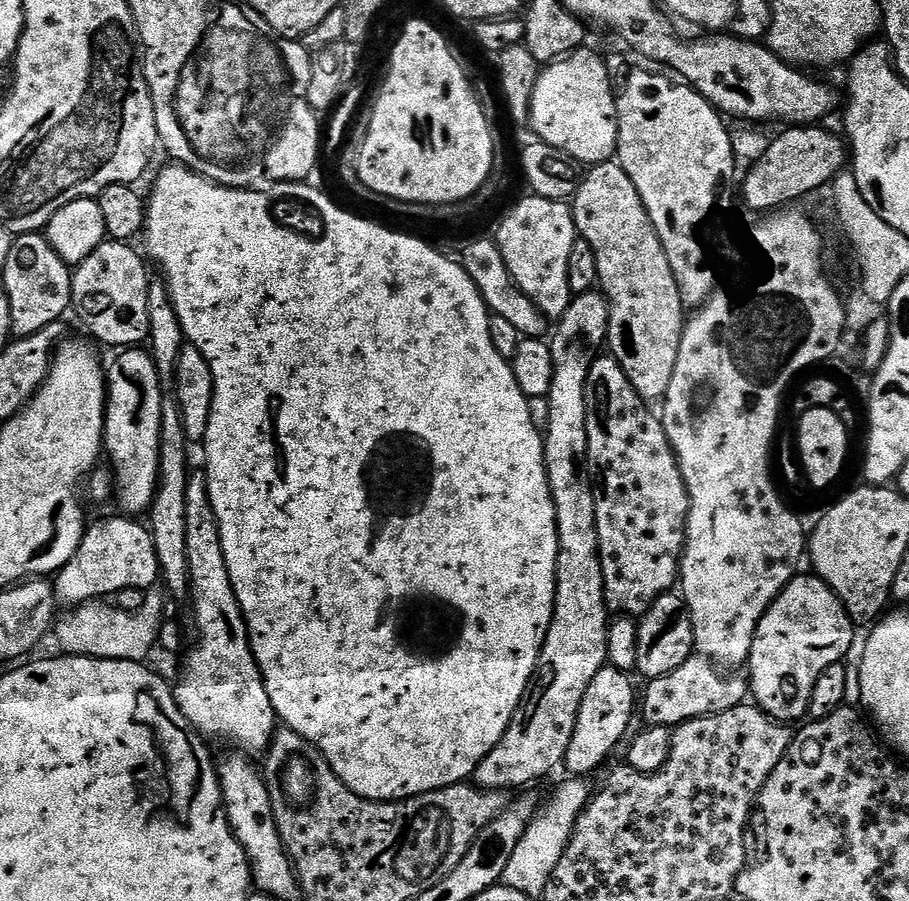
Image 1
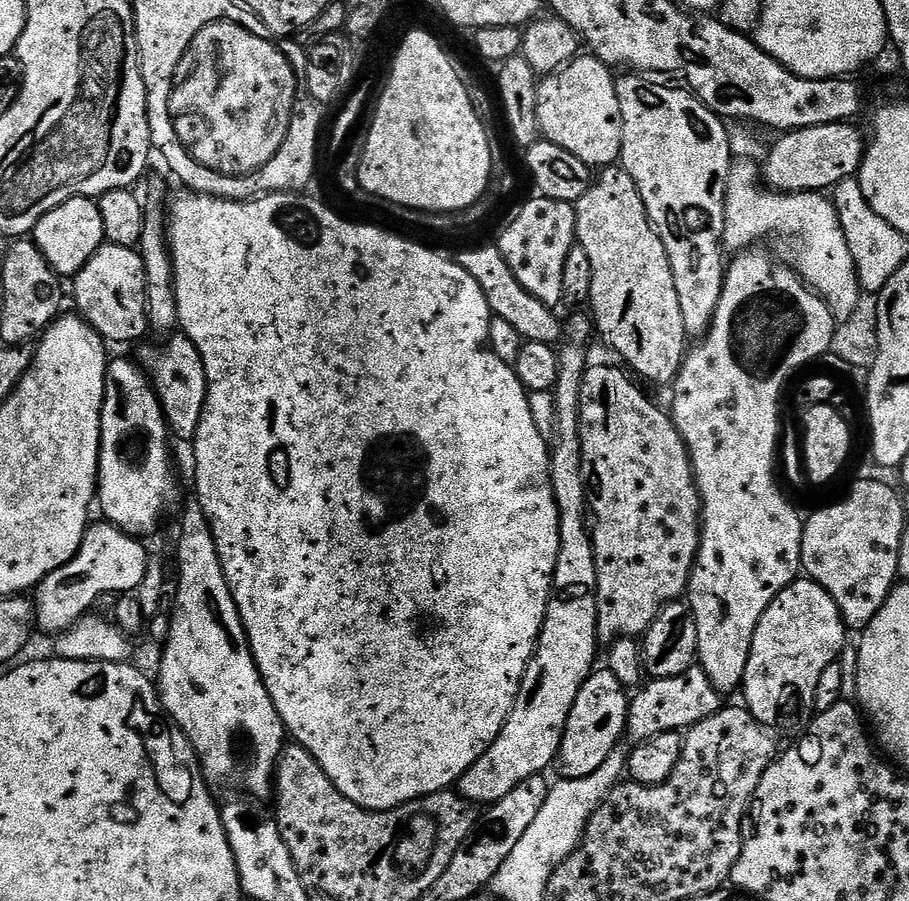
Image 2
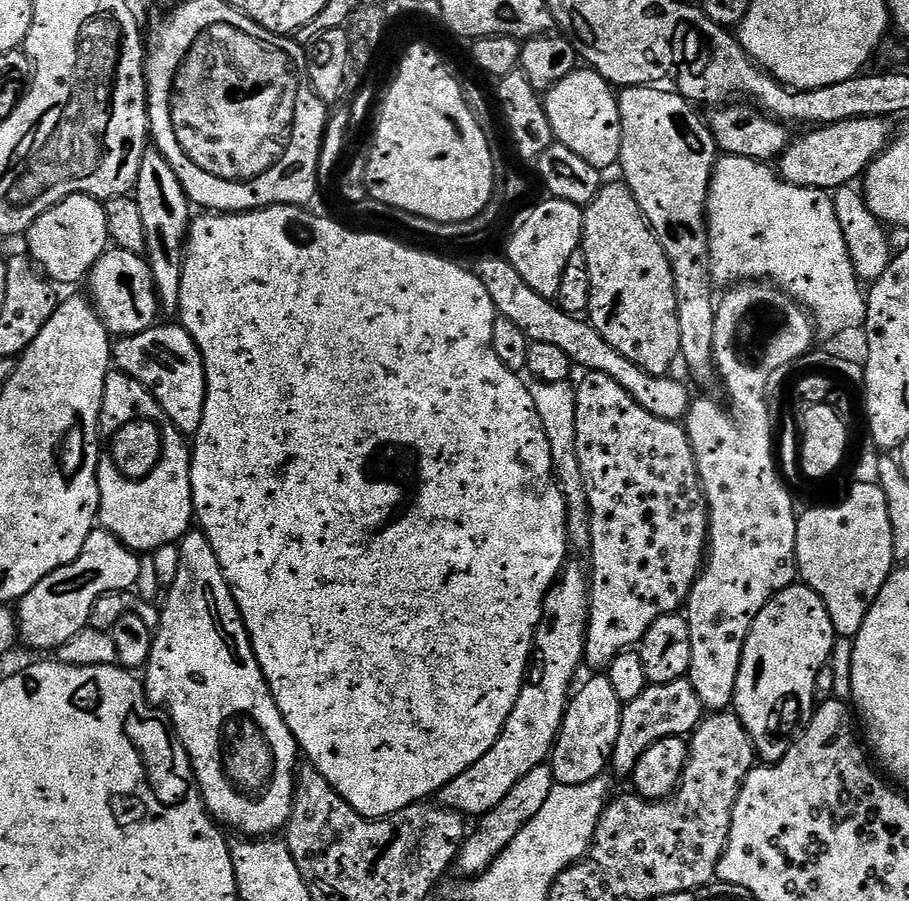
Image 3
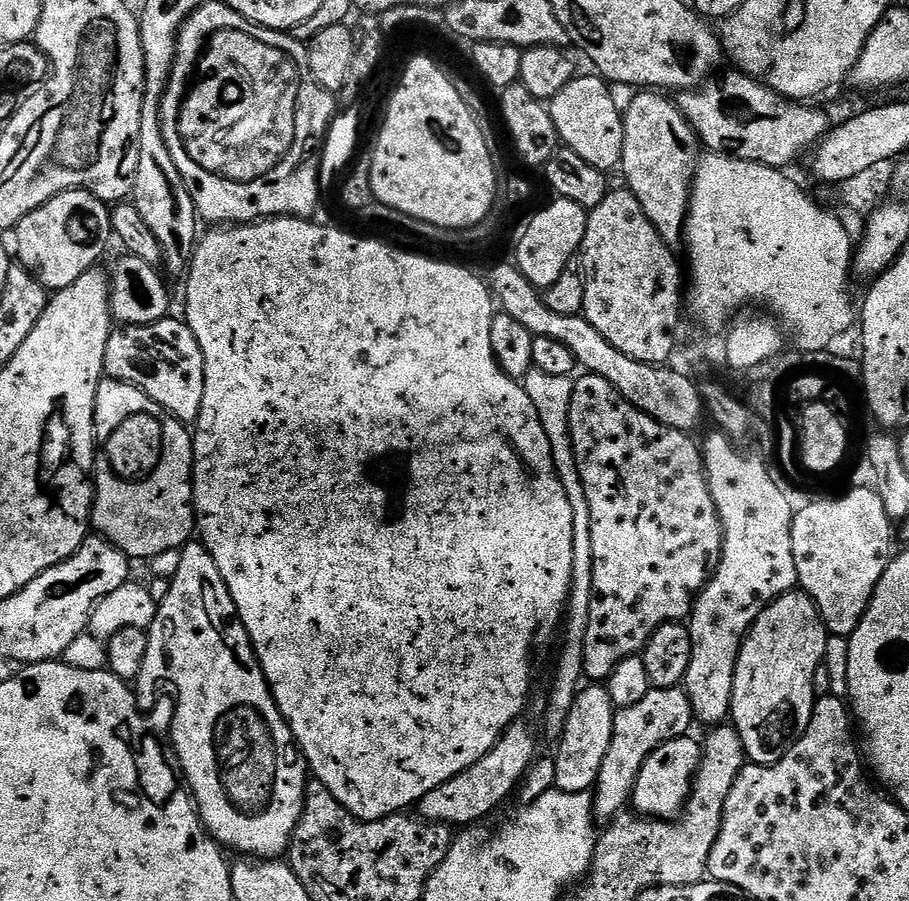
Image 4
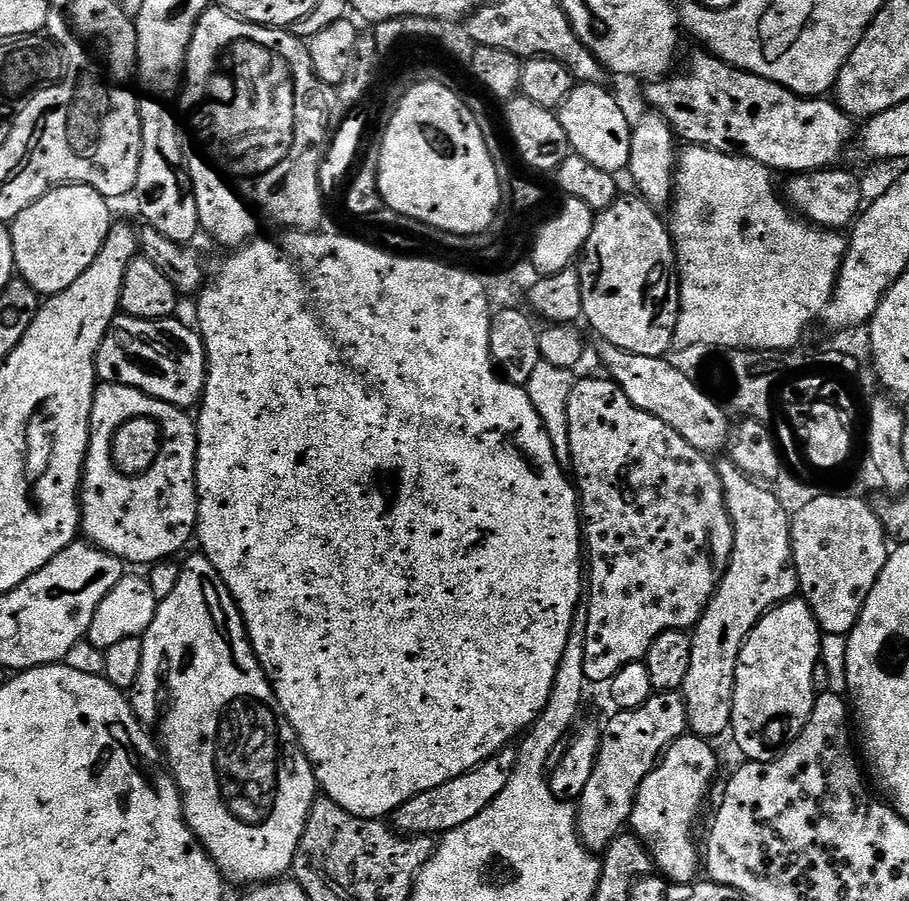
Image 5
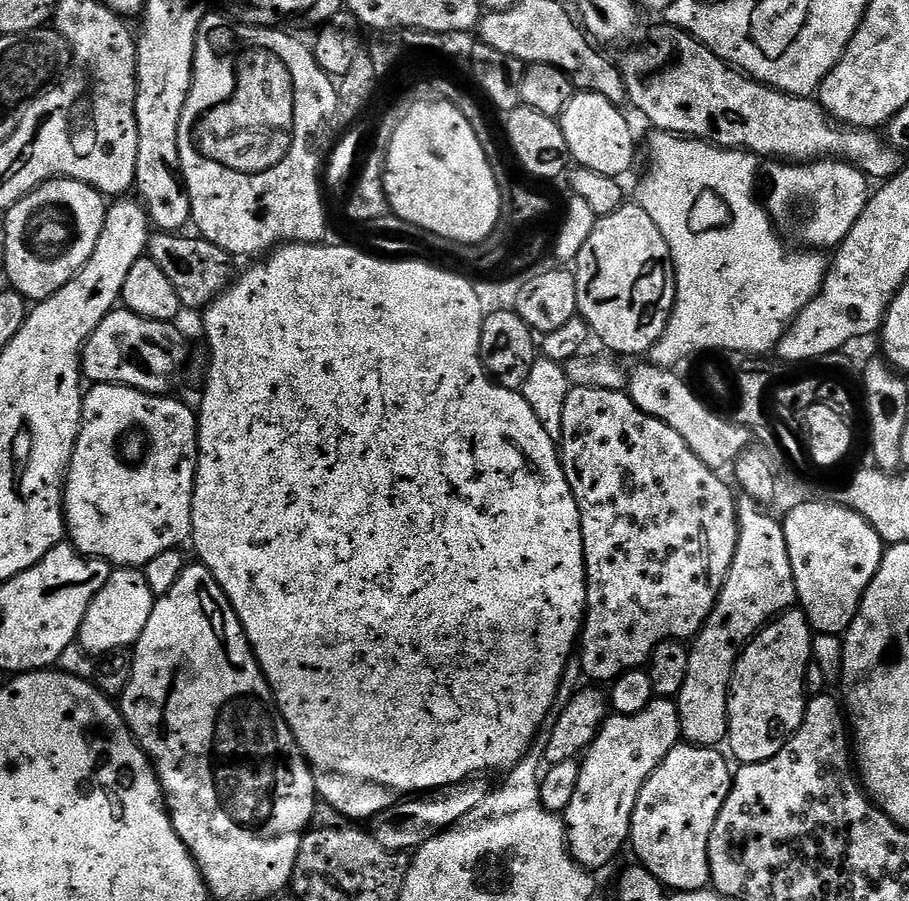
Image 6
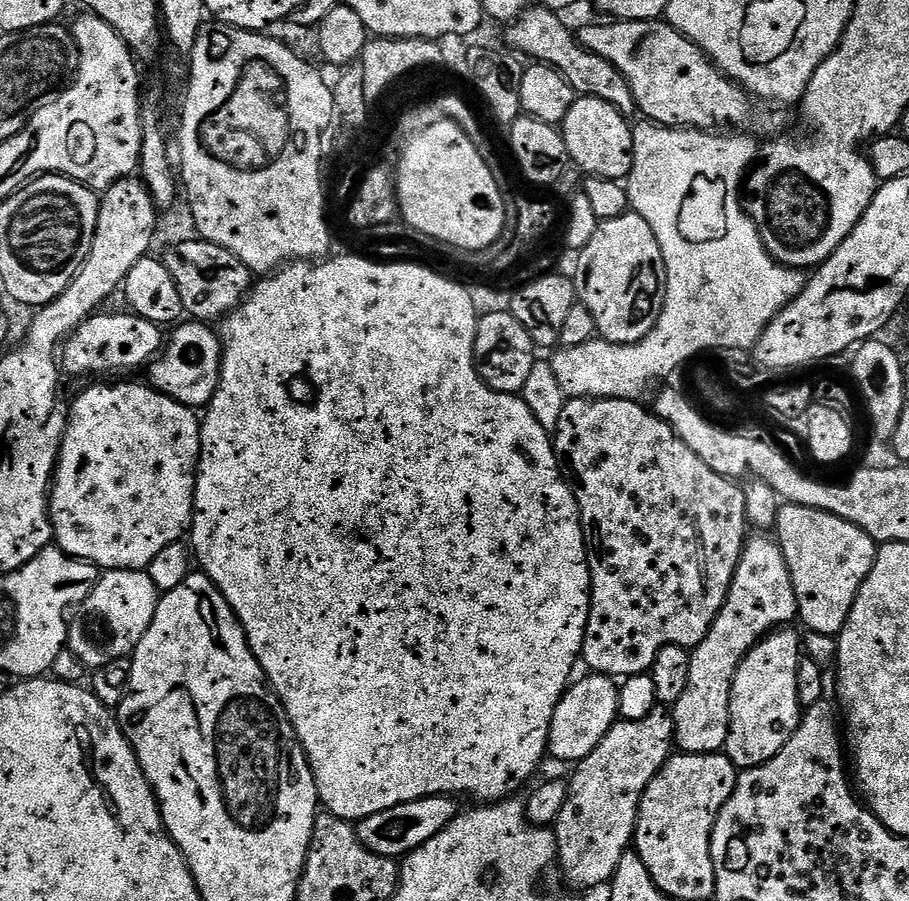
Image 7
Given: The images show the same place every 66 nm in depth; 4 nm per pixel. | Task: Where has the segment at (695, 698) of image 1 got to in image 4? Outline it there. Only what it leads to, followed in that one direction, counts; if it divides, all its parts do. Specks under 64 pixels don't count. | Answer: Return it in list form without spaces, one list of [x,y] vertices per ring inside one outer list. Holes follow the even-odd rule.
[[[683,687],[654,688],[649,690],[642,702],[626,706],[617,711],[614,718],[614,734],[610,738],[610,750],[606,750],[606,762],[596,779],[592,798],[595,819],[607,822],[619,816],[629,807],[636,779],[650,754],[660,744],[670,742],[675,736],[689,735],[688,727],[694,724],[690,698]]]

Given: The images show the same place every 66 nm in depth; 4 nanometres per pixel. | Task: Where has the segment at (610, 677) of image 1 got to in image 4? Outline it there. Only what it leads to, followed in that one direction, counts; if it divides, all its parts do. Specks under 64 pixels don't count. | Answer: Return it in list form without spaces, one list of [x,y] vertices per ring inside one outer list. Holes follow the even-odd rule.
[[[592,682],[587,685],[589,688],[581,687],[576,694],[576,701],[570,706],[570,714],[564,723],[564,729],[558,743],[555,745],[554,759],[554,787],[560,792],[578,794],[579,792],[592,792],[596,787],[596,779],[602,770],[602,762],[606,762],[606,750],[610,750],[610,738],[614,734],[614,718],[617,709],[612,706],[612,699],[607,687],[600,682]]]

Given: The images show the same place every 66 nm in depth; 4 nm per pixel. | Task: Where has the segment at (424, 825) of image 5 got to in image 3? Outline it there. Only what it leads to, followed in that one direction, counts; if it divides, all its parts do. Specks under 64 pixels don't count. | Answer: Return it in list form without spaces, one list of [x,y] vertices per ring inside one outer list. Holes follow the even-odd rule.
[[[573,562],[565,563],[563,572],[557,576],[552,584],[552,589],[546,594],[544,599],[544,613],[540,619],[540,625],[536,627],[536,639],[534,641],[534,651],[530,657],[530,667],[525,675],[524,684],[520,687],[518,702],[514,710],[510,710],[510,718],[506,718],[506,726],[500,731],[500,736],[470,766],[470,770],[462,770],[458,778],[446,782],[438,794],[438,804],[441,808],[447,808],[449,812],[459,812],[465,818],[479,818],[485,816],[526,774],[530,774],[539,764],[545,763],[551,757],[552,748],[556,744],[556,739],[560,733],[560,727],[564,721],[564,712],[568,708],[570,693],[573,691],[574,683],[572,679],[576,676],[576,671],[584,664],[584,647],[586,646],[586,634],[588,633],[588,601],[590,599],[590,576]]]

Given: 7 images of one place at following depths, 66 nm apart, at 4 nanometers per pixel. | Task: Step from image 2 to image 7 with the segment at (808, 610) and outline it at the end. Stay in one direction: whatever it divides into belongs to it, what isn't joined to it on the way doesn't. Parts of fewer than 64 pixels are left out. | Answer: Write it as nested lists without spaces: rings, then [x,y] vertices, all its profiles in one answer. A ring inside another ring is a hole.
[[[785,626],[768,633],[748,651],[746,658],[741,660],[738,666],[730,694],[730,726],[726,745],[726,754],[737,769],[756,768],[760,764],[770,762],[770,758],[778,755],[782,746],[790,742],[790,738],[796,733],[796,727],[800,724],[802,709],[798,702],[796,674],[802,653],[800,653],[800,636],[794,629],[795,627]]]

